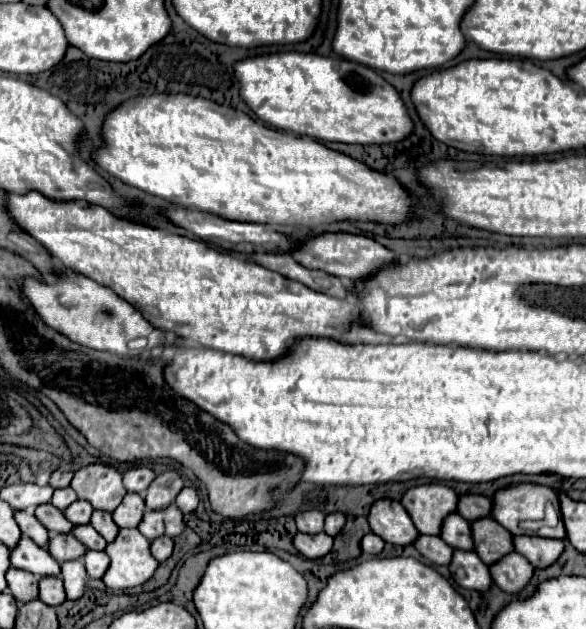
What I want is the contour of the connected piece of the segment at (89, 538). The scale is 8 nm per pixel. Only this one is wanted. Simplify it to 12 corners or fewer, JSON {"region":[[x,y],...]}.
{"region":[[75,526],[71,534],[89,550],[105,550],[105,538],[93,526]]}

